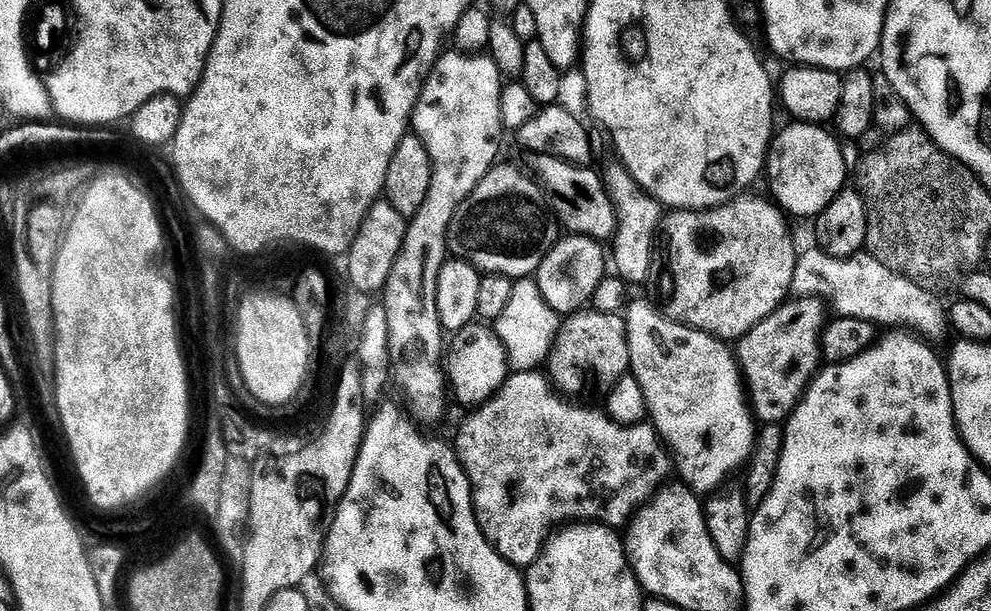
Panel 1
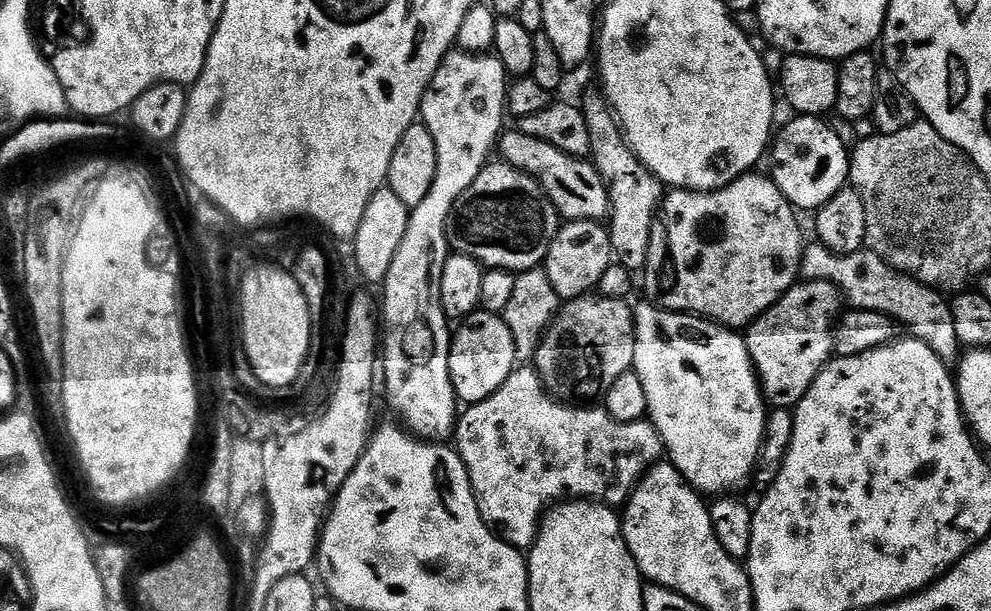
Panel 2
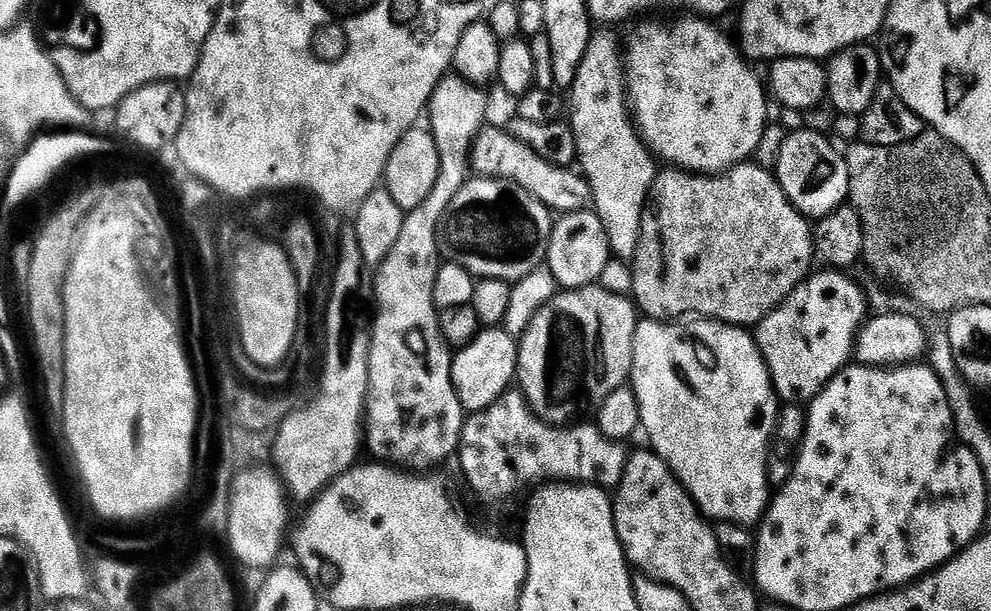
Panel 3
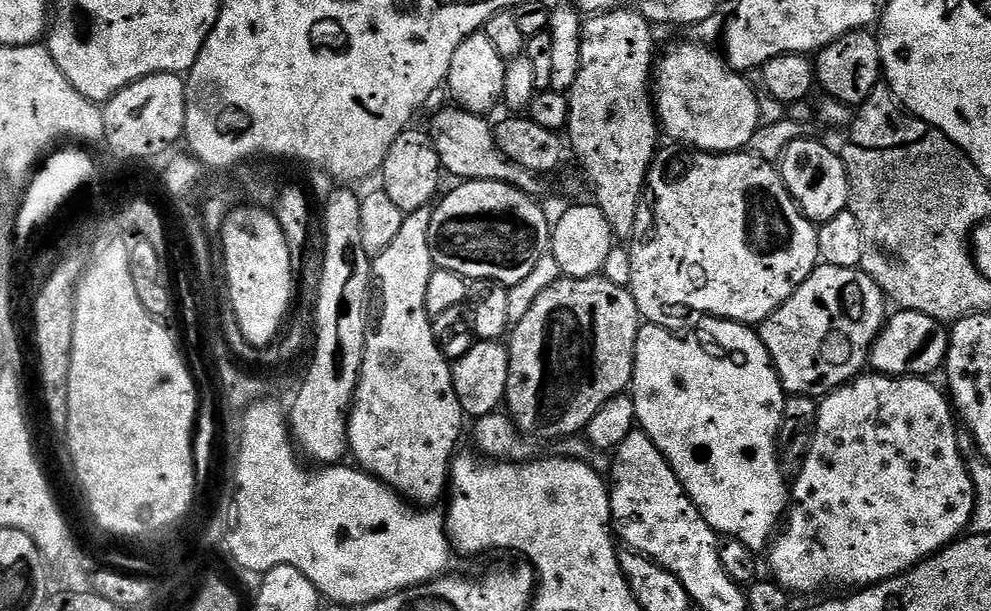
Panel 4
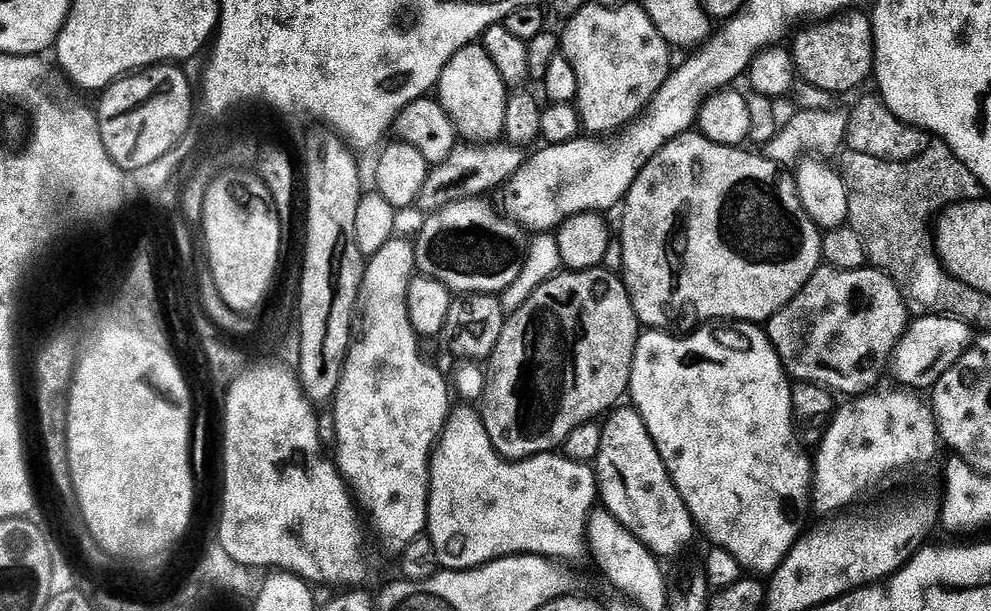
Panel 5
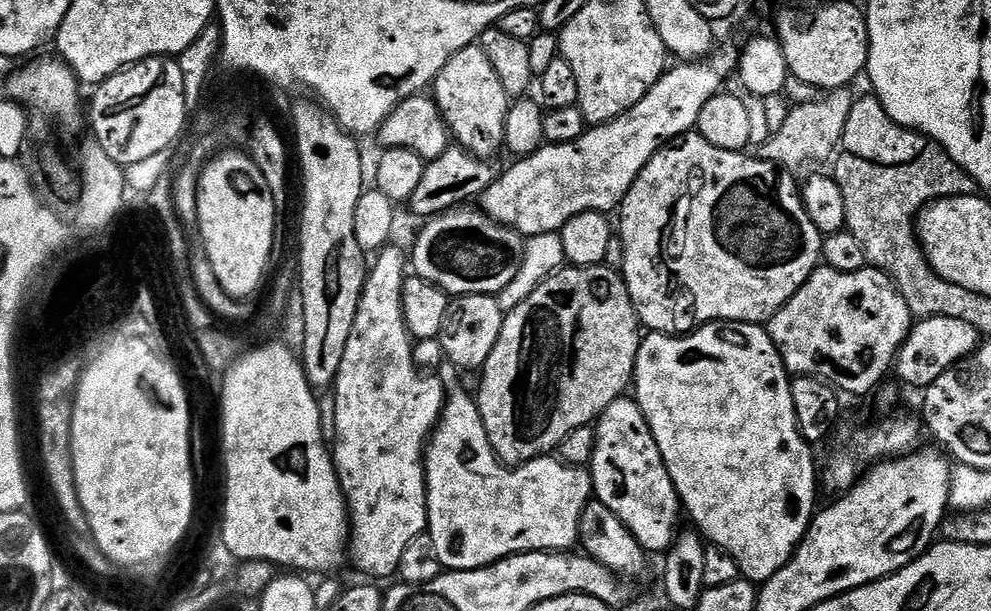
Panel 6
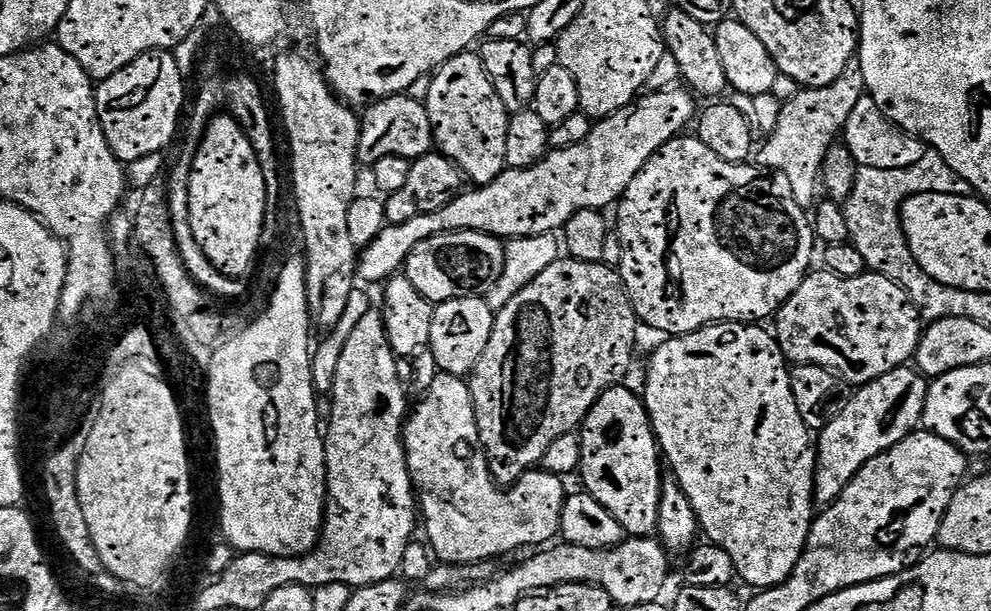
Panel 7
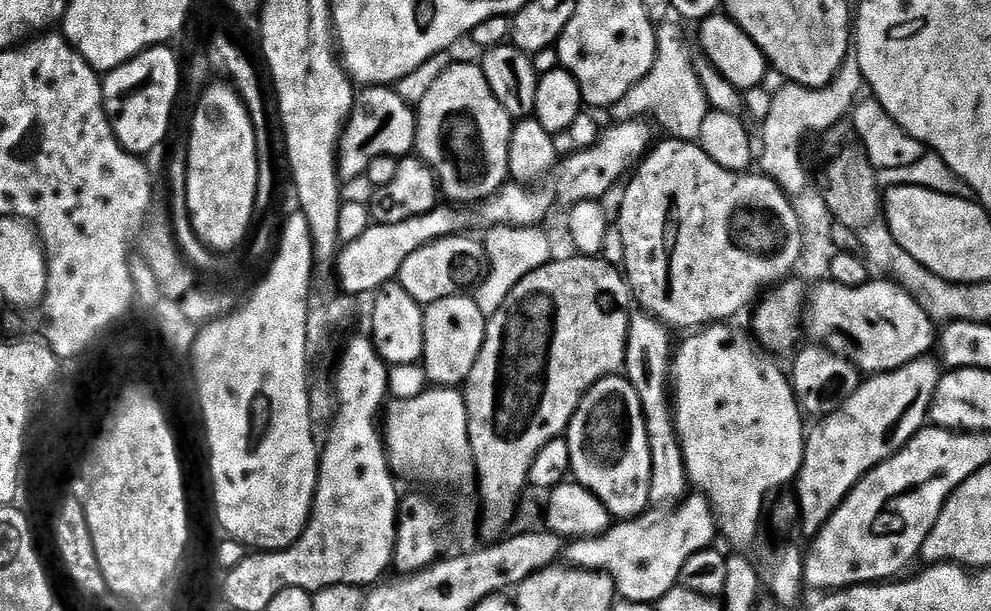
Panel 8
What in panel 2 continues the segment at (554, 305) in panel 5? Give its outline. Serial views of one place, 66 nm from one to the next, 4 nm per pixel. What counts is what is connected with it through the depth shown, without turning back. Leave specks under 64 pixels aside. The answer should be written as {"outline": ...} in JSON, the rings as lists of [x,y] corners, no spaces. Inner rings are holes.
{"outline":[[[596,294],[581,296],[578,300],[569,300],[561,307],[548,325],[543,340],[536,348],[534,367],[541,380],[544,381],[545,389],[553,397],[568,398],[572,392],[572,380],[564,373],[564,364],[568,368],[588,368],[588,380],[597,384],[600,390],[606,390],[624,372],[633,371],[634,346],[636,345],[636,318],[631,307],[622,300],[605,300]]]}

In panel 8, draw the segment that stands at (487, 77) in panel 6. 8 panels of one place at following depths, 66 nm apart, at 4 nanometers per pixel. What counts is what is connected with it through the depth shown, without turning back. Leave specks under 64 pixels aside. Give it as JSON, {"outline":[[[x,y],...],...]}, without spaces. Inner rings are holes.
{"outline":[[[452,62],[444,72],[436,76],[429,93],[419,102],[416,114],[415,155],[424,161],[436,176],[439,191],[452,200],[469,200],[479,205],[496,195],[509,179],[508,155],[514,118],[504,109],[502,102],[494,98],[490,82],[486,82],[484,69],[479,63],[458,64]]]}

